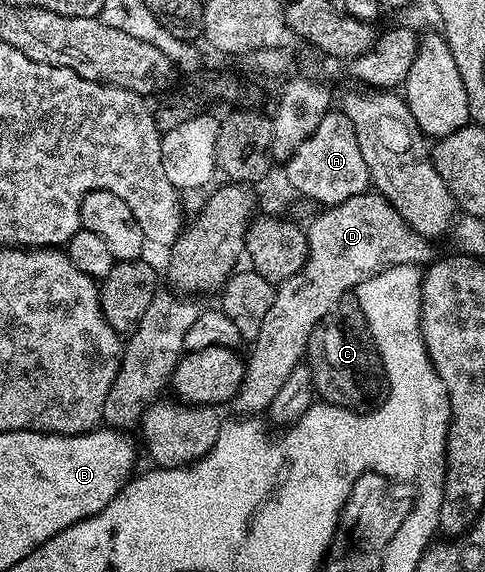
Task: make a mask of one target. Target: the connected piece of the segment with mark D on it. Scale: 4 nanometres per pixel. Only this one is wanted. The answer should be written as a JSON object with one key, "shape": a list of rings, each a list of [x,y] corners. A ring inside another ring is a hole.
{"shape":[[[356,193],[351,199],[338,201],[335,207],[318,215],[311,221],[306,231],[308,241],[308,257],[302,266],[302,271],[287,279],[275,290],[272,309],[268,309],[268,317],[264,317],[264,326],[260,333],[252,340],[254,347],[248,354],[246,373],[236,397],[232,401],[237,414],[242,417],[258,417],[269,412],[272,405],[272,397],[280,393],[280,385],[292,369],[296,369],[298,363],[303,362],[306,354],[306,346],[312,337],[312,329],[325,315],[334,310],[343,302],[342,299],[350,290],[361,288],[364,280],[370,275],[380,273],[389,267],[396,265],[426,265],[435,258],[431,244],[423,237],[414,232],[412,228],[400,217],[400,213],[386,198],[377,193]]]}

